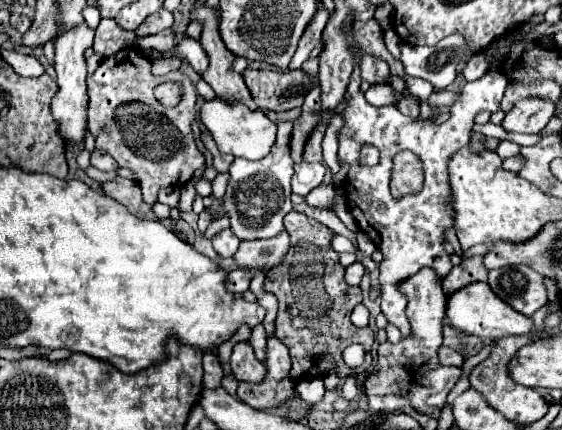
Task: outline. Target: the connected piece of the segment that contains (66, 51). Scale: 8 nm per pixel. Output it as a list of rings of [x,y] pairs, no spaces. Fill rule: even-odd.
[[[82,22],[64,34],[54,38],[54,70],[58,76],[58,92],[52,98],[52,114],[58,120],[60,134],[66,142],[82,142],[86,130],[86,112],[88,112],[88,96],[86,96],[86,48],[92,46],[94,30]]]

